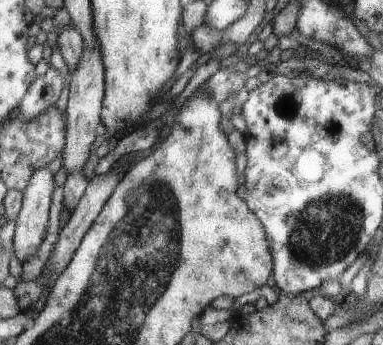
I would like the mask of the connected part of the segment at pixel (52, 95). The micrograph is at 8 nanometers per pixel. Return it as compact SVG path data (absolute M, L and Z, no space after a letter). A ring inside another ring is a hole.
M50 68L45 75L35 80L29 94L21 103L17 116L23 116L25 120L29 118L33 120L33 118L39 118L39 114L45 114L47 108L55 106L61 100L61 90L65 86L64 80L61 70Z

